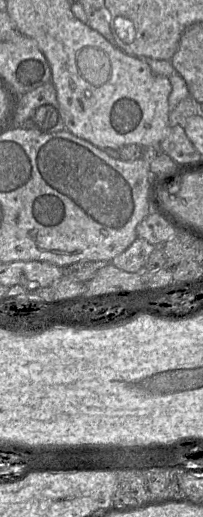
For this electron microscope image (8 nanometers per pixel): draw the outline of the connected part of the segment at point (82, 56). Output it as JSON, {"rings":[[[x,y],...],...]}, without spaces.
{"rings":[[[84,47],[78,51],[76,61],[81,76],[93,86],[99,87],[110,78],[111,63],[103,50]]]}

